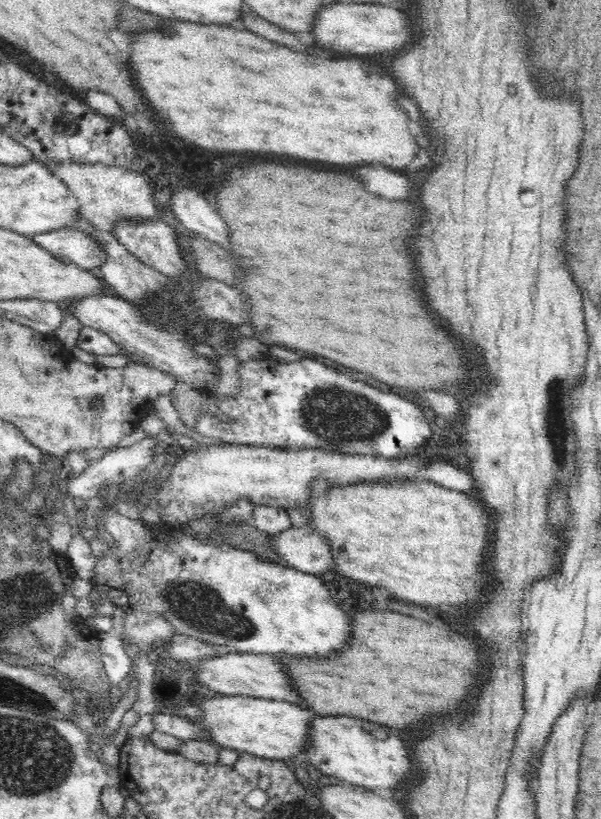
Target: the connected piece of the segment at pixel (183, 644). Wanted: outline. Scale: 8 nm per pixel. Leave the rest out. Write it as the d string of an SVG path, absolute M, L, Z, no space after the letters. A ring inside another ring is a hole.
M177 633L170 638L165 638L164 641L167 642L164 650L168 652L167 655L169 658L188 662L189 666L191 666L191 670L193 670L193 674L197 674L197 668L202 659L233 651L230 648L210 645L206 643L206 641L202 641L198 638Z

